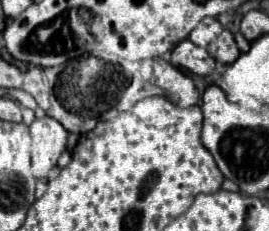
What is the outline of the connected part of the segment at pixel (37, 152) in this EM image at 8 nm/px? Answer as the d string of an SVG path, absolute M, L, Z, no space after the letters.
M51 116L35 120L31 126L31 166L39 178L45 178L67 148L65 128Z

